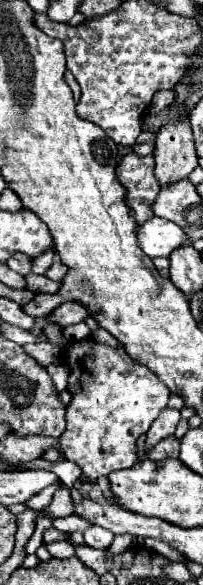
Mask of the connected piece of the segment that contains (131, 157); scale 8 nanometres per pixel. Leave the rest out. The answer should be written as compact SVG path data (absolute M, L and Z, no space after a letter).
M129 152L117 164L115 174L121 184L125 184L125 202L131 214L135 216L137 226L143 226L149 218L153 218L153 204L161 190L159 180L153 174L155 160L153 156L137 156Z

